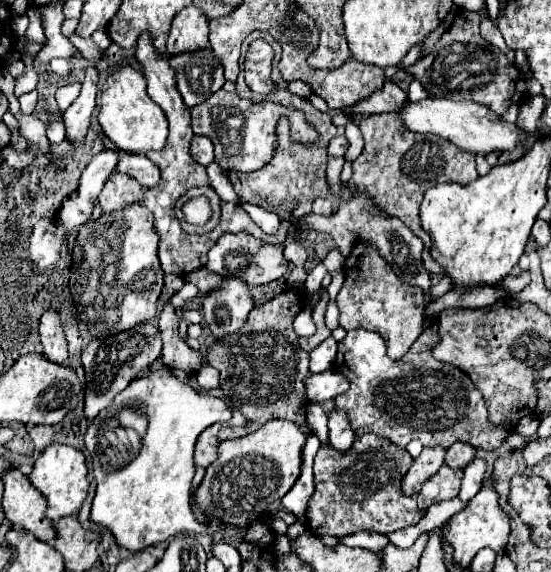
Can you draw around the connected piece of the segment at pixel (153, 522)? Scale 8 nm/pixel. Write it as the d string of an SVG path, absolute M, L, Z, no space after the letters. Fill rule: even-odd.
M167 367L157 373L137 377L123 393L115 397L109 411L101 411L91 421L85 433L85 447L93 459L93 477L97 481L89 521L99 527L107 527L117 547L133 553L163 543L177 533L241 539L245 529L221 527L213 523L205 525L195 519L189 505L191 479L195 471L193 445L201 431L209 425L225 423L229 419L231 411L225 401L193 391L187 383L177 381ZM129 405L139 407L149 423L137 455L127 455L127 435L115 417Z

